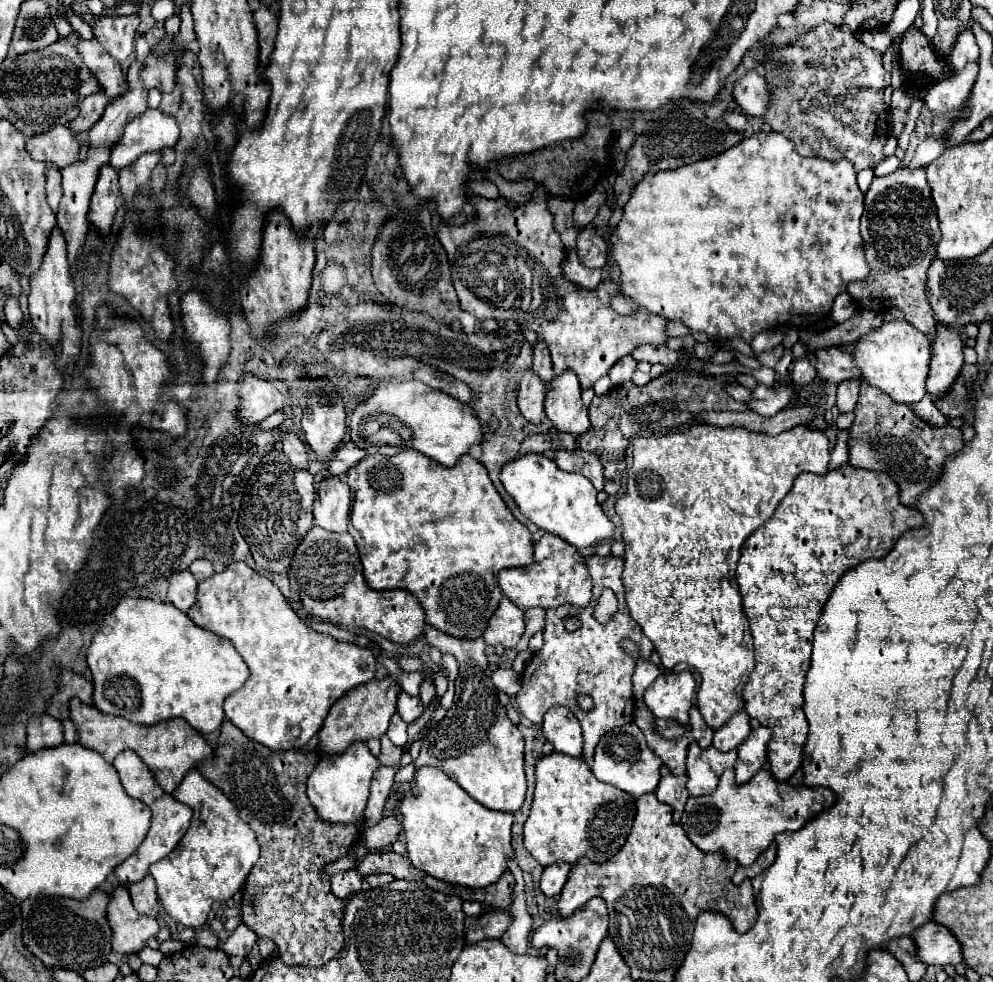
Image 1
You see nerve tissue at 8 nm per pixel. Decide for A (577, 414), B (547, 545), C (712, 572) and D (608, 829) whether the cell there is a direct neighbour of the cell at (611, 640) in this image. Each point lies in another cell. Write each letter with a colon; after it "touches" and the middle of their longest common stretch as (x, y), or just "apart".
A: apart
B: touches (591, 591)
C: touches (628, 608)
D: touches (585, 761)

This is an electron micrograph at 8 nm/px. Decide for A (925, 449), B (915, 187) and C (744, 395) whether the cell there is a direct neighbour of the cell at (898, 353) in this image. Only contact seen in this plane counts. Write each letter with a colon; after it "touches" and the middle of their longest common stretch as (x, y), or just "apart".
A: touches (886, 393)
B: touches (916, 328)
C: apart

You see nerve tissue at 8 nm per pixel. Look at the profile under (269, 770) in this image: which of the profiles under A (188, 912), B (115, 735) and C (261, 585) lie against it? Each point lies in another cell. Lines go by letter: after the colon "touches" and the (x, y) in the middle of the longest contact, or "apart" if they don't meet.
A: touches (240, 819)
B: touches (204, 758)
C: touches (258, 741)

